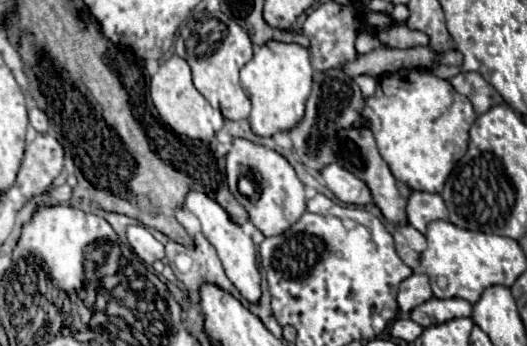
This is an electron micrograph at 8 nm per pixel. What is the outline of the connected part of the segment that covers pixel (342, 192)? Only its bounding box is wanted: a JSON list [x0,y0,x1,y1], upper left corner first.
[321,165,371,205]

